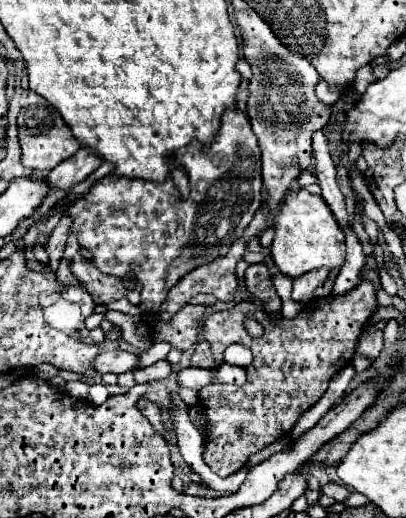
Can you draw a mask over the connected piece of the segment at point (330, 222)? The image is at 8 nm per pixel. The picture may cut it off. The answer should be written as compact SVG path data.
M303 188L289 190L271 222L275 238L271 244L271 258L281 274L297 278L315 268L339 268L345 260L345 236L337 226L327 202L321 196L309 194Z

